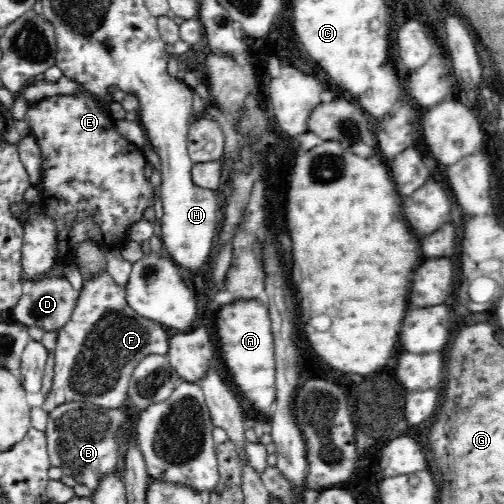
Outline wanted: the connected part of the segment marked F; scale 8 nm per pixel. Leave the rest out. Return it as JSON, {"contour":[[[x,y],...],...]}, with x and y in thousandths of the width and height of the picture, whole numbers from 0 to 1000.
{"contour":[[[214,540],[202,542],[192,554],[171,558],[139,635],[115,661],[103,766],[75,808],[93,823],[111,808],[145,798],[169,798],[220,812],[244,808],[264,734],[298,702],[331,704],[335,677],[329,651],[276,627],[264,615],[250,595],[246,571],[226,563]]]}

